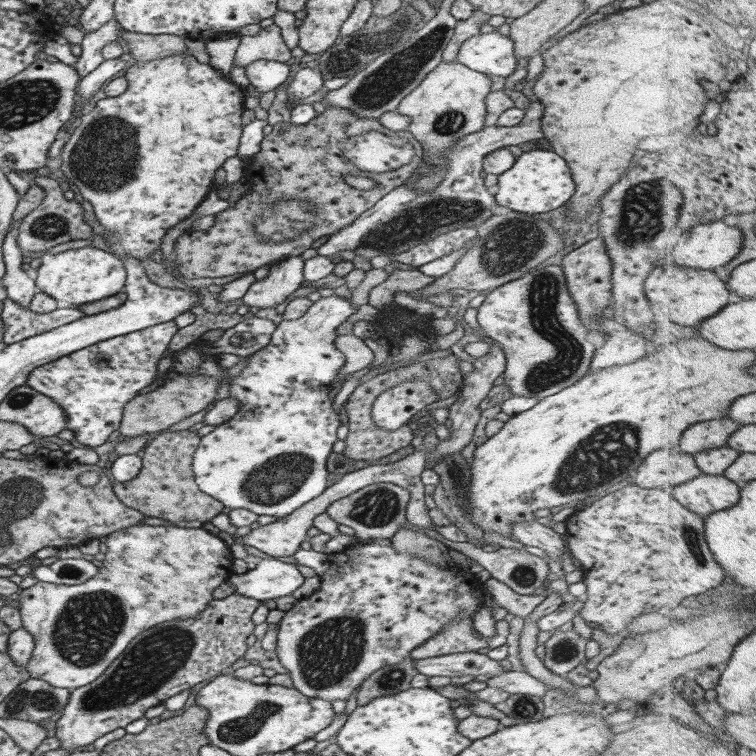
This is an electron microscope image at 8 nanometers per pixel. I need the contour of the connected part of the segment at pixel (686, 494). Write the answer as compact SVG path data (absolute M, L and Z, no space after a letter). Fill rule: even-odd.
M702 474L673 489L681 504L701 516L733 508L742 498L742 484L725 475Z

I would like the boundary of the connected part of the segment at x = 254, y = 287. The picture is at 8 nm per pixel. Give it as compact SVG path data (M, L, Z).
M300 255L271 264L267 275L261 280L255 279L241 296L243 304L259 309L282 302L303 282L303 264Z

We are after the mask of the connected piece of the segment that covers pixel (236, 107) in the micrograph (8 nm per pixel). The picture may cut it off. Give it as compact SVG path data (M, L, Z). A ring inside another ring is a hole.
M176 54L152 62L138 62L129 66L122 77L127 80L127 88L119 96L109 96L95 102L94 109L87 114L81 115L72 127L72 131L66 137L66 143L62 146L60 157L60 170L62 174L77 188L81 197L91 203L91 208L96 219L105 228L105 238L109 240L108 252L119 256L122 261L131 256L137 261L151 260L153 254L159 250L161 238L165 232L177 222L191 216L195 208L204 200L205 196L212 195L215 186L213 174L217 168L221 168L226 158L237 154L237 146L241 136L241 113L244 111L244 94L242 88L235 86L230 80L221 79L208 64L198 64L189 54Z

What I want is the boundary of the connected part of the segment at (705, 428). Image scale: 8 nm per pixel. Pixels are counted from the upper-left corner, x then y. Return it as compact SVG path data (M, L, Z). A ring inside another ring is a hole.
M729 416L721 420L709 420L693 424L685 433L679 450L683 453L695 453L721 448L728 444L729 438L739 431L739 424Z

